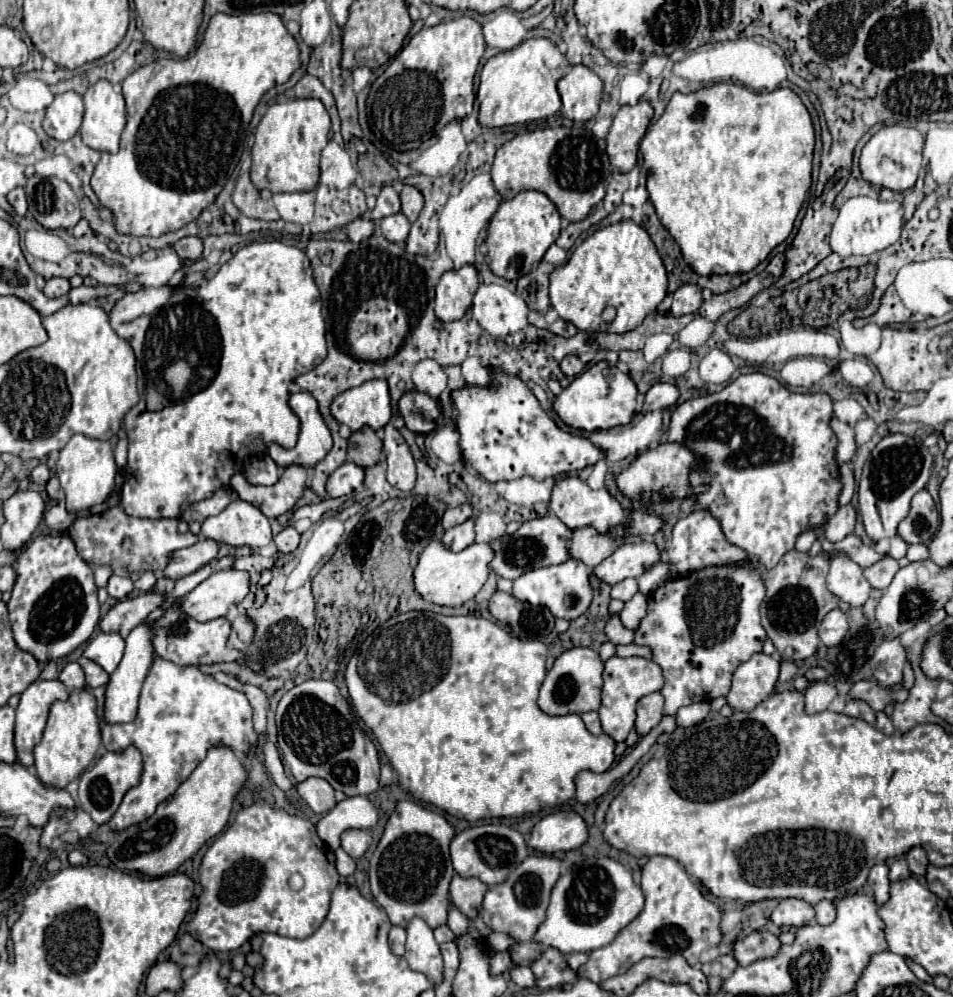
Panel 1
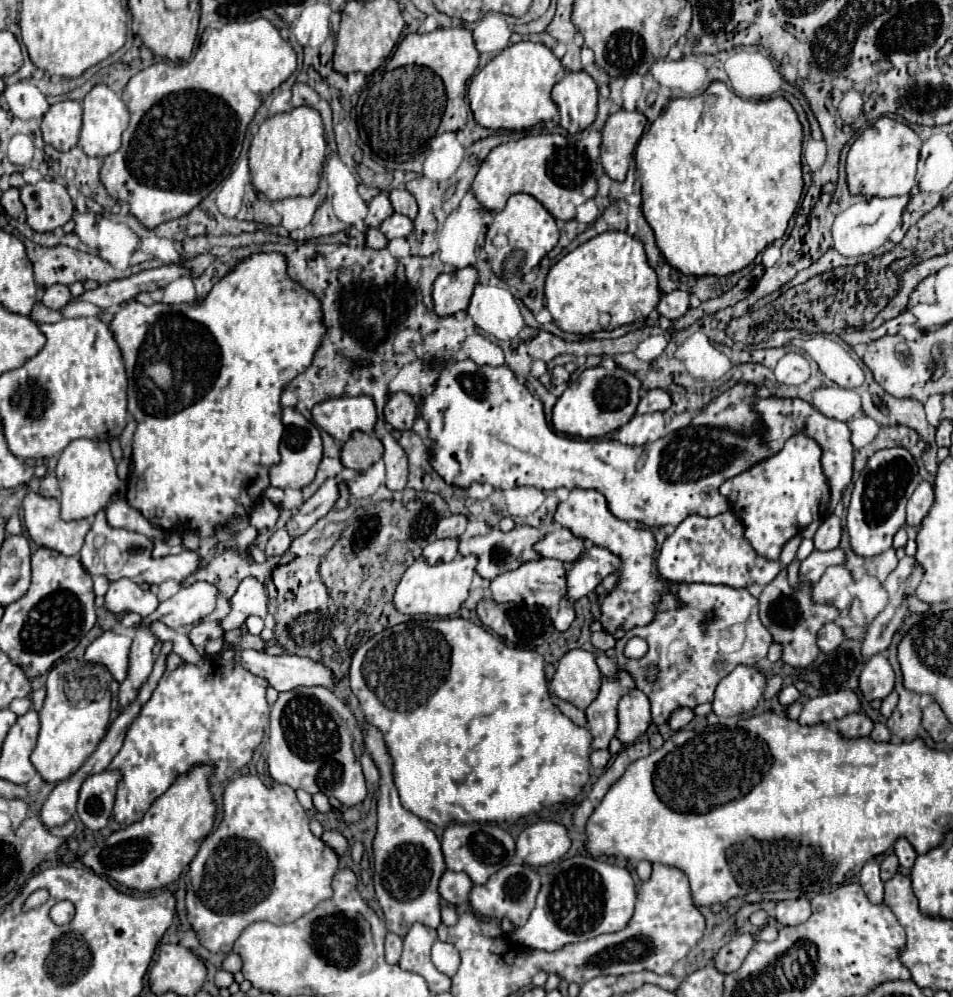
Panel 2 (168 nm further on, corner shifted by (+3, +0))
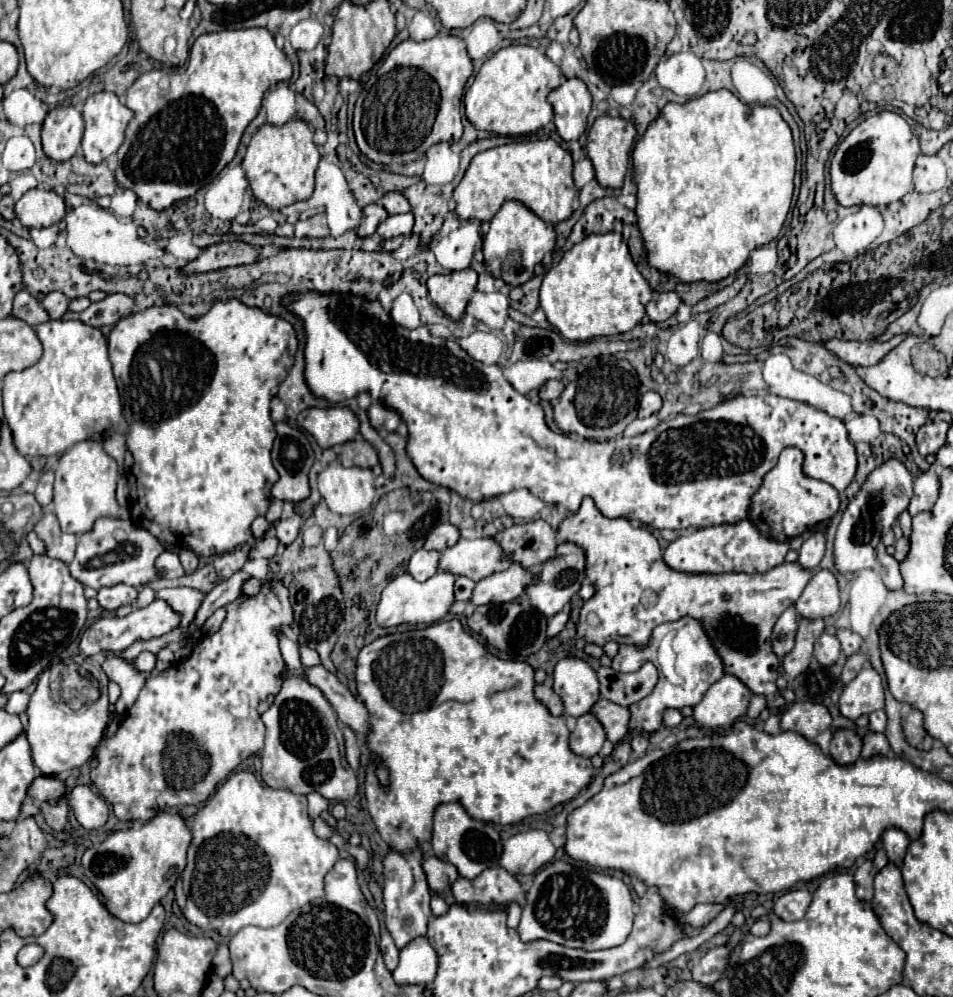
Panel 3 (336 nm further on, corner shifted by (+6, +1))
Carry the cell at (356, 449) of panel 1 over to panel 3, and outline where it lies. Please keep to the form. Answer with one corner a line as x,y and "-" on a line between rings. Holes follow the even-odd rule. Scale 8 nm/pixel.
364,438
350,440
342,446
340,452
340,462
344,466
362,466
362,468
372,468
378,464
378,452
374,450
372,444
368,444

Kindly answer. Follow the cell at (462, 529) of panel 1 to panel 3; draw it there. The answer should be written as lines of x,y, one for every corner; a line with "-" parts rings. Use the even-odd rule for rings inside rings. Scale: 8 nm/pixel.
424,548
416,550
408,562
408,572
418,582
424,582
438,572
438,560
440,560
440,552
436,550
424,550

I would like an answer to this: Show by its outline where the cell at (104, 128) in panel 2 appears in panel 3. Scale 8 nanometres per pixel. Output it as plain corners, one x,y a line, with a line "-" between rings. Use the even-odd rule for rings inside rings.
96,92
92,96
86,98
84,106
82,106
82,116
84,116
84,138
82,138
82,152
84,152
84,158
92,164
100,164
104,162
110,154
116,154
120,144
124,142
124,130
128,126
128,122
132,120
134,112
124,106
118,96
114,92

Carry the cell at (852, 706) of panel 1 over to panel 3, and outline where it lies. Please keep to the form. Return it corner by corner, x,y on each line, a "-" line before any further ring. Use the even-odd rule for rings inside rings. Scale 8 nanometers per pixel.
840,728
834,732
830,742
830,754
838,764
852,764
860,758
862,736
856,730

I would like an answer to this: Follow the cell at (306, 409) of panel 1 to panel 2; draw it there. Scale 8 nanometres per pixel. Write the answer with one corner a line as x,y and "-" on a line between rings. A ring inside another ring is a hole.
283,409
283,425
285,425
285,433
279,445
281,461
279,465
275,465
275,469
271,469
271,485
279,489
287,489
287,487
303,489
315,479
315,471
323,457
323,443
317,427
295,409

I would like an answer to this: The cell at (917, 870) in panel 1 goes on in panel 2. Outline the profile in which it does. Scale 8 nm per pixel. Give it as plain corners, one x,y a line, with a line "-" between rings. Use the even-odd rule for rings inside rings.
899,837
895,841
895,855
899,857
899,869
905,873
911,869
911,865
915,863
915,857
917,857
915,849
911,847
911,843
905,837

